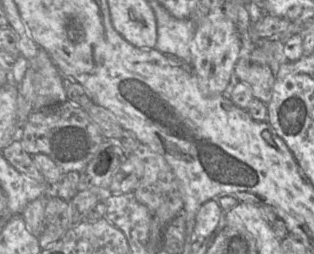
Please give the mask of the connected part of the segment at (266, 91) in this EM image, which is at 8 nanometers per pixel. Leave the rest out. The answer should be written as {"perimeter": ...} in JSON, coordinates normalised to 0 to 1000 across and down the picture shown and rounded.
{"perimeter":[[[771,217],[748,256],[745,299],[803,346],[815,390],[847,413],[860,402],[879,303],[857,256],[803,248],[787,220]]]}

